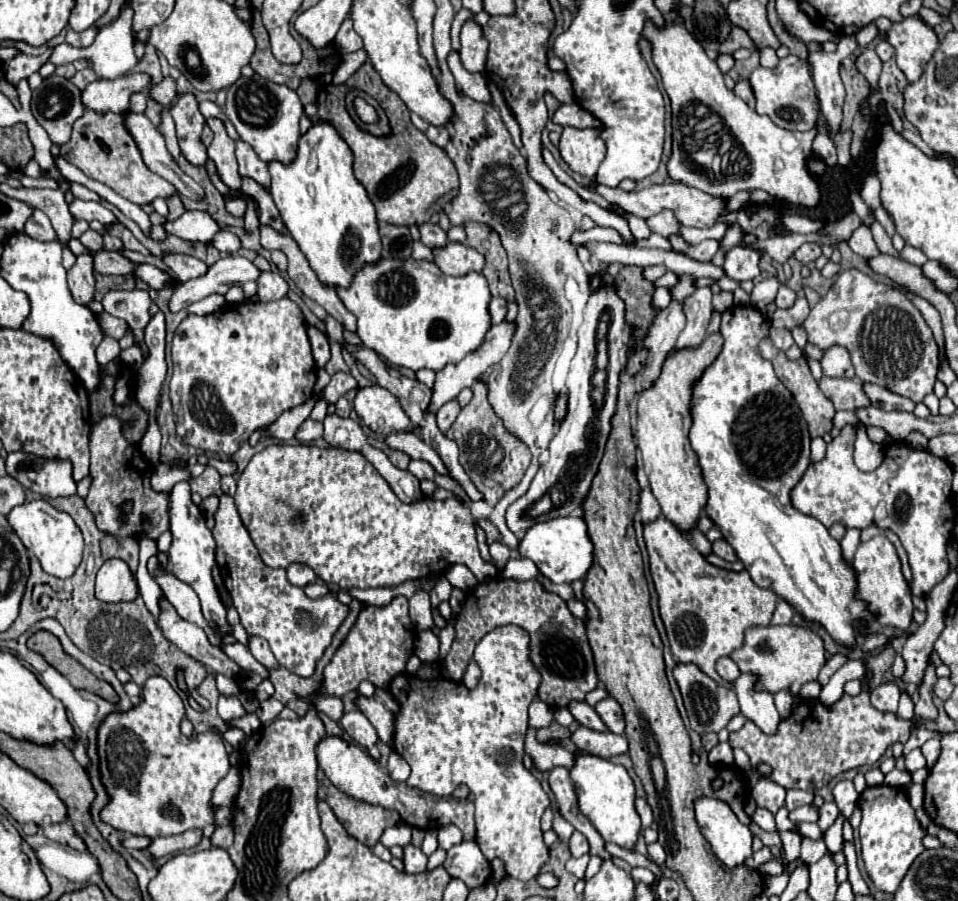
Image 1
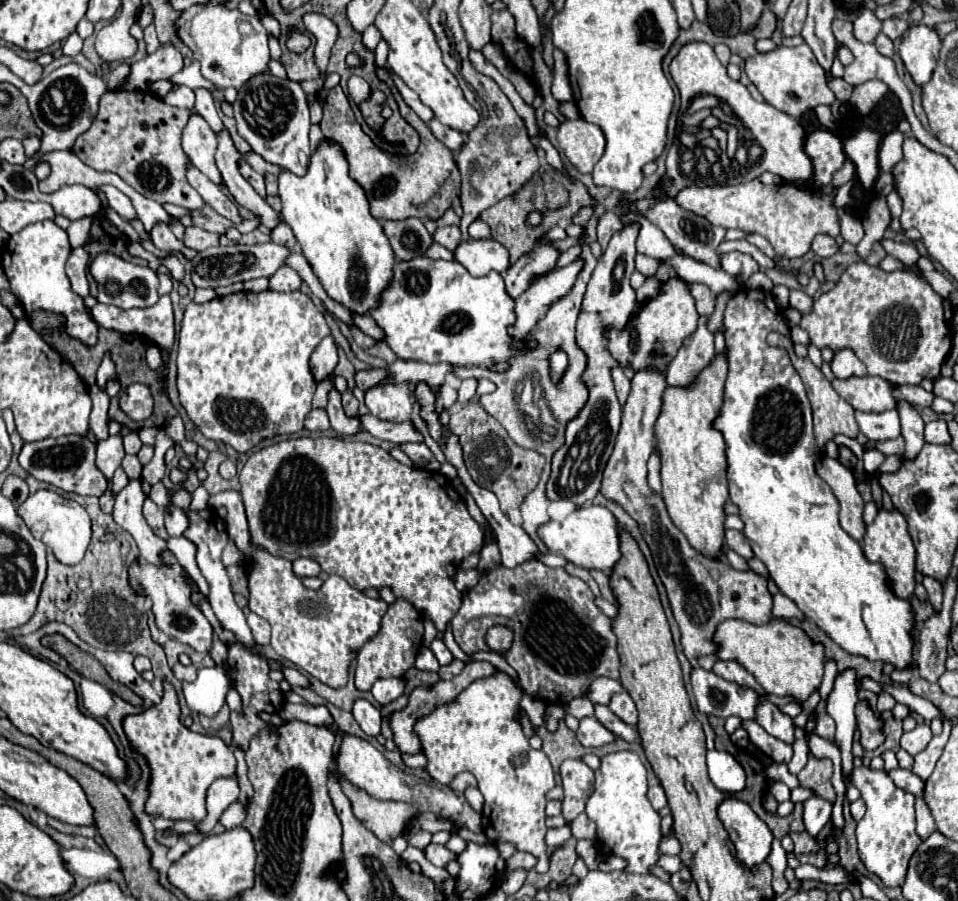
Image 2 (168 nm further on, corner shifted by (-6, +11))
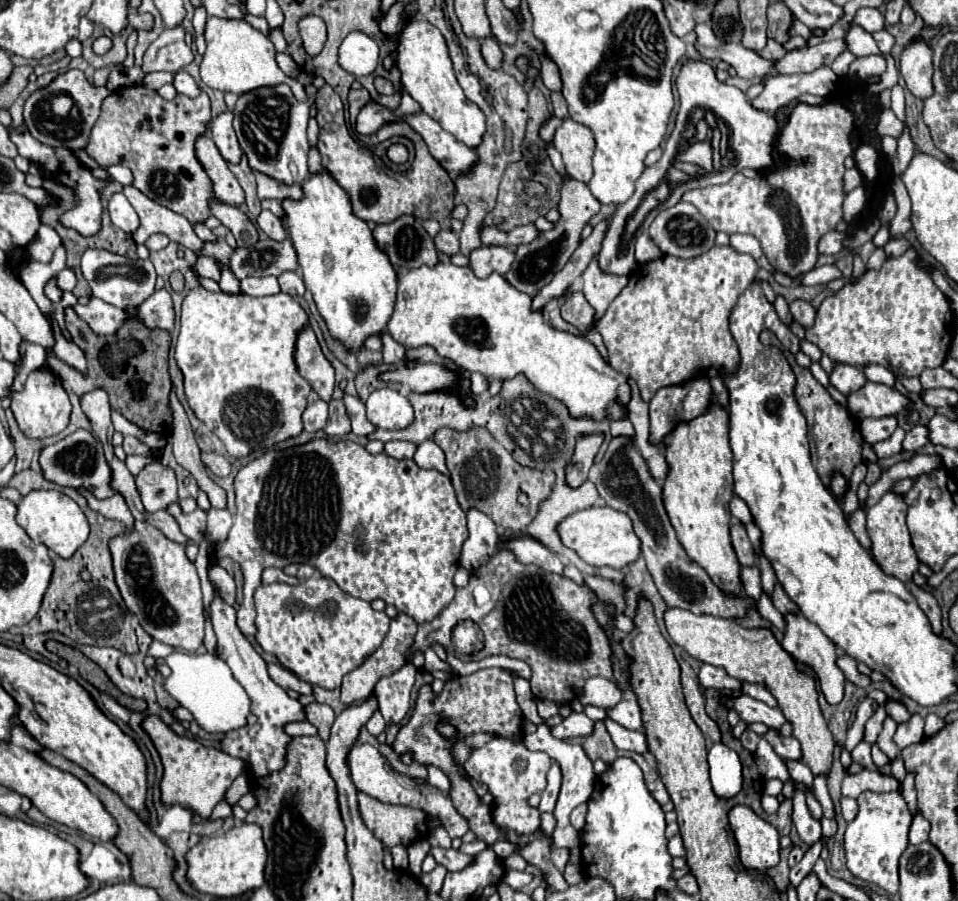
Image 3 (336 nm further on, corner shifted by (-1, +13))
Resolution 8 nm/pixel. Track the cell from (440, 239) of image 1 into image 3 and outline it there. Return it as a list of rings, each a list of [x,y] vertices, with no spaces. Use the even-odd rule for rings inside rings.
[[[441,229],[433,241],[437,251],[443,255],[453,255],[459,251],[459,237],[451,229]]]

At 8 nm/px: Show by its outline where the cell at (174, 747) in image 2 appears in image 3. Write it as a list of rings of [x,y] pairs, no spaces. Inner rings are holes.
[[[147,715],[141,723],[145,733],[151,737],[161,763],[163,763],[163,779],[161,779],[161,803],[163,805],[181,805],[201,819],[211,815],[211,809],[223,799],[223,793],[231,787],[231,783],[245,771],[245,763],[237,757],[227,755],[221,749],[205,747],[195,739],[177,735],[161,717]]]

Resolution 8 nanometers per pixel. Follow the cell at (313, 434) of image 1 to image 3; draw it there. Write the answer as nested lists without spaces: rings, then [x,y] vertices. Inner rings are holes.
[[[315,401],[311,405],[307,405],[307,409],[303,411],[303,425],[305,431],[315,433],[319,429],[323,429],[327,423],[327,403],[325,401]]]

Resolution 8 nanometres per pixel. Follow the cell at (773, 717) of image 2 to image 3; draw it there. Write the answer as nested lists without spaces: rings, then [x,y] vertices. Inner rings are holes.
[[[769,729],[765,733],[765,739],[771,743],[771,747],[775,749],[775,753],[781,759],[799,759],[801,757],[801,747],[799,747],[799,741],[795,741],[795,737],[783,737],[777,729]]]

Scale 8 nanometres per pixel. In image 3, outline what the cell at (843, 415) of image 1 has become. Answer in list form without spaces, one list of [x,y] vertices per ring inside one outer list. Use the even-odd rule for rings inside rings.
[[[865,417],[859,423],[859,431],[863,435],[863,439],[867,443],[879,443],[885,441],[887,437],[891,437],[891,433],[897,429],[897,417],[881,417],[881,419],[873,419],[873,417]]]

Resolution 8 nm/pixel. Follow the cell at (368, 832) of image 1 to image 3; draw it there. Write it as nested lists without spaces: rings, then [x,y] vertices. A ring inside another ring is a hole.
[[[359,793],[357,797],[363,823],[387,847],[393,847],[397,843],[409,845],[429,835],[429,829],[425,825],[425,811],[405,805],[381,803],[365,793]]]

